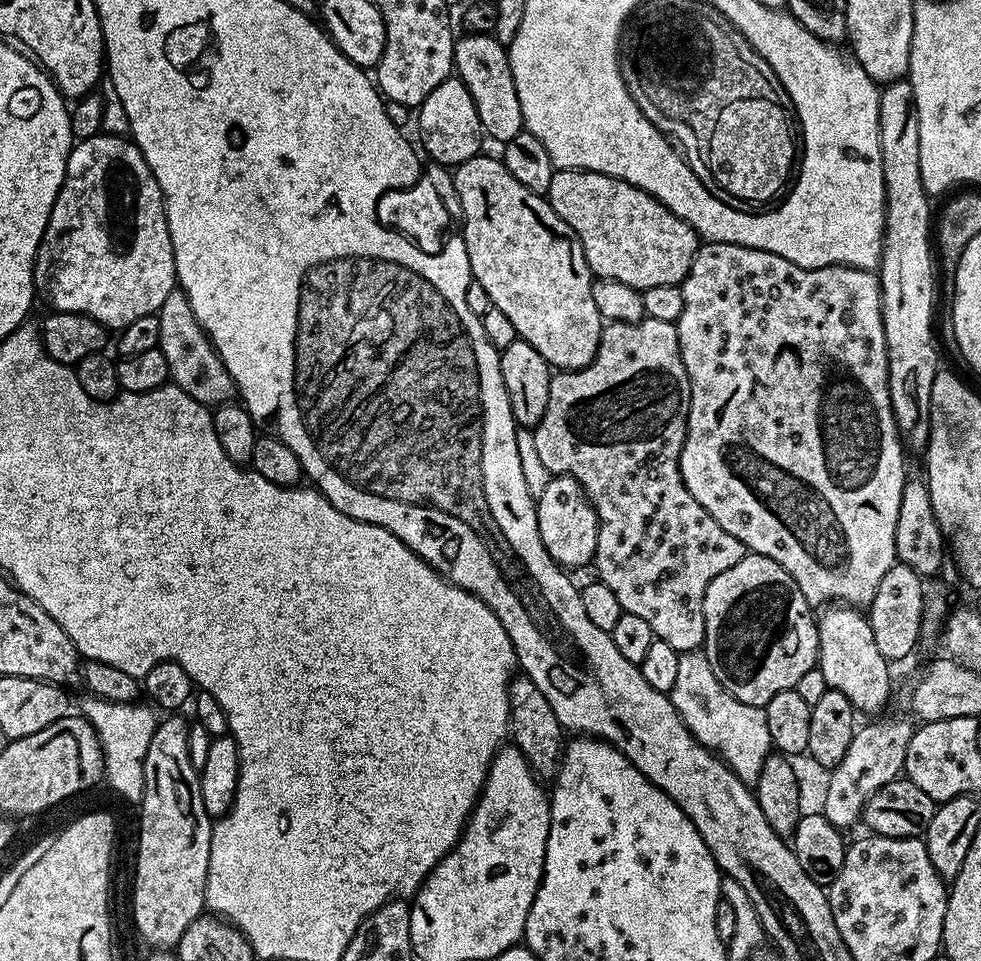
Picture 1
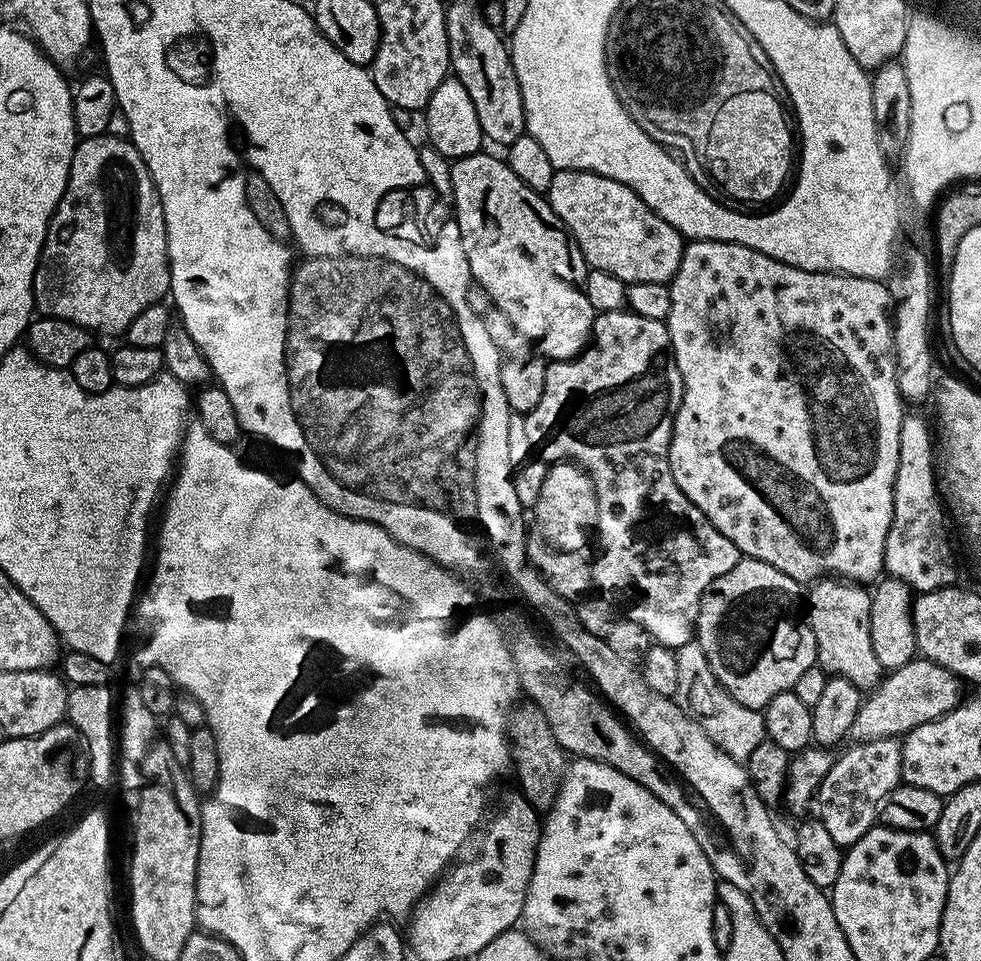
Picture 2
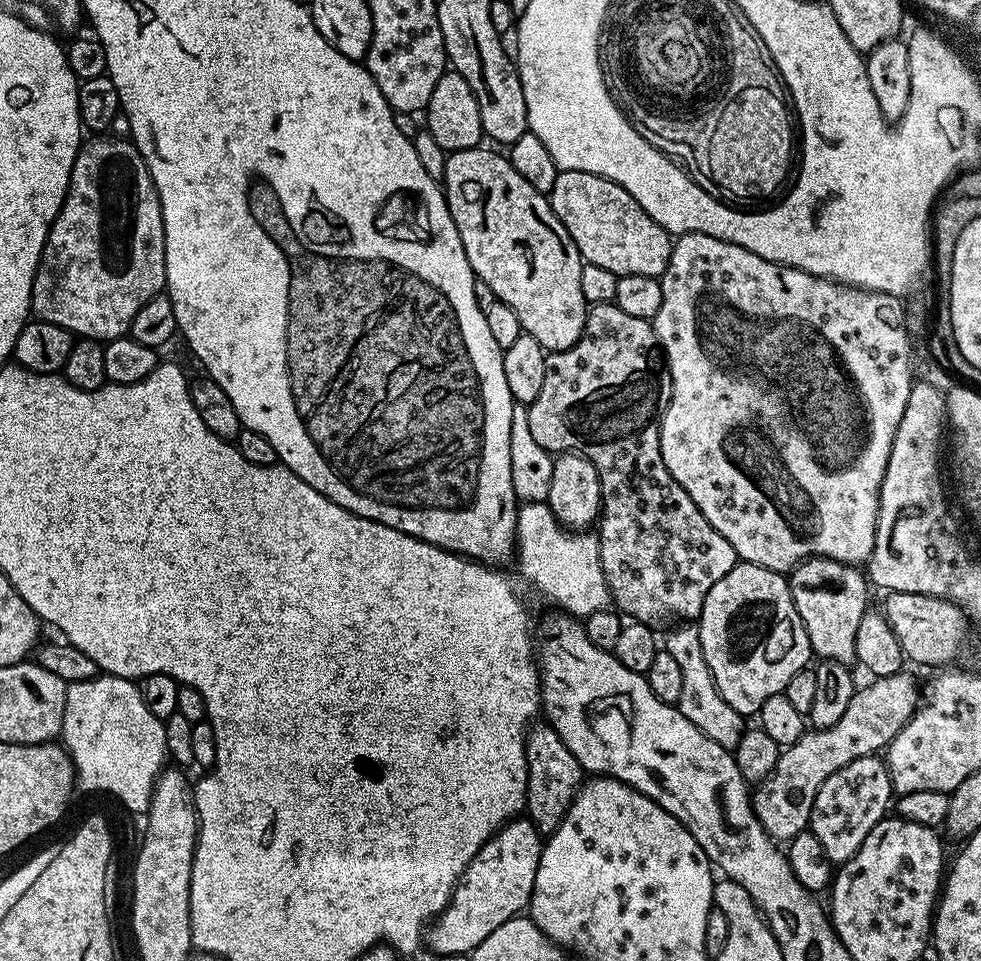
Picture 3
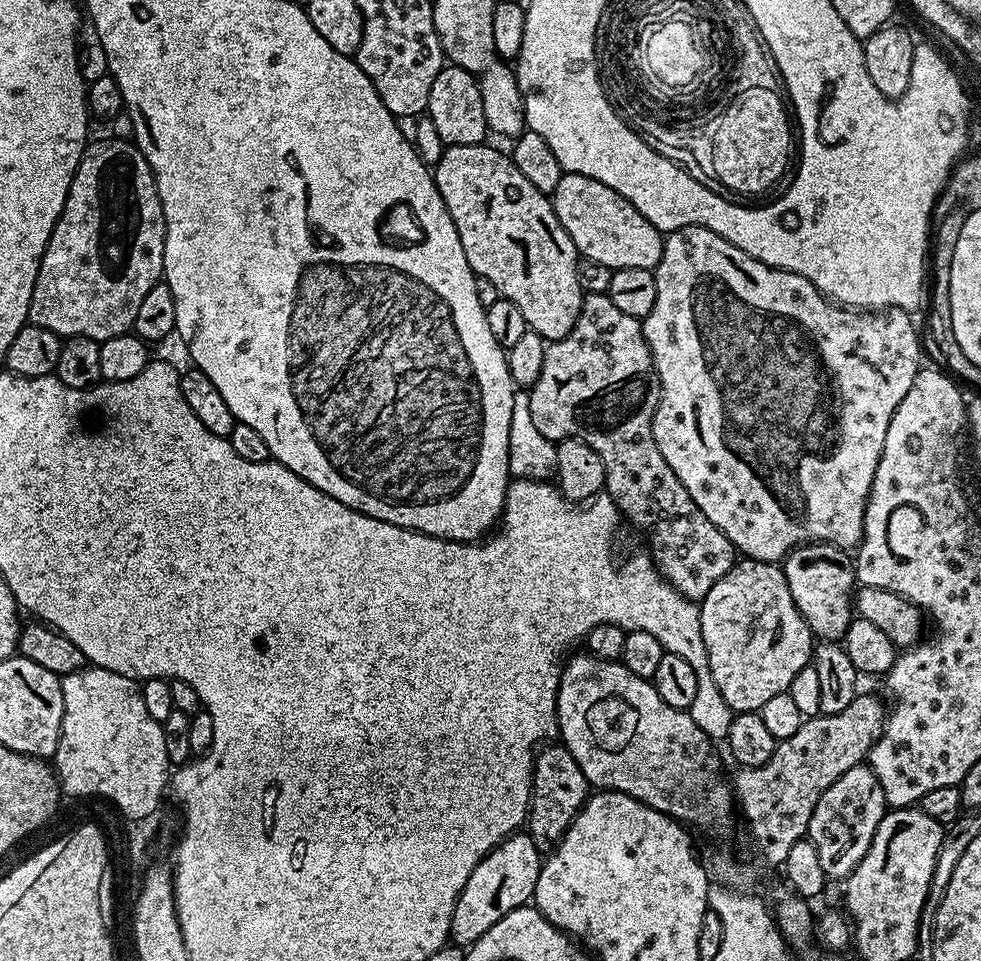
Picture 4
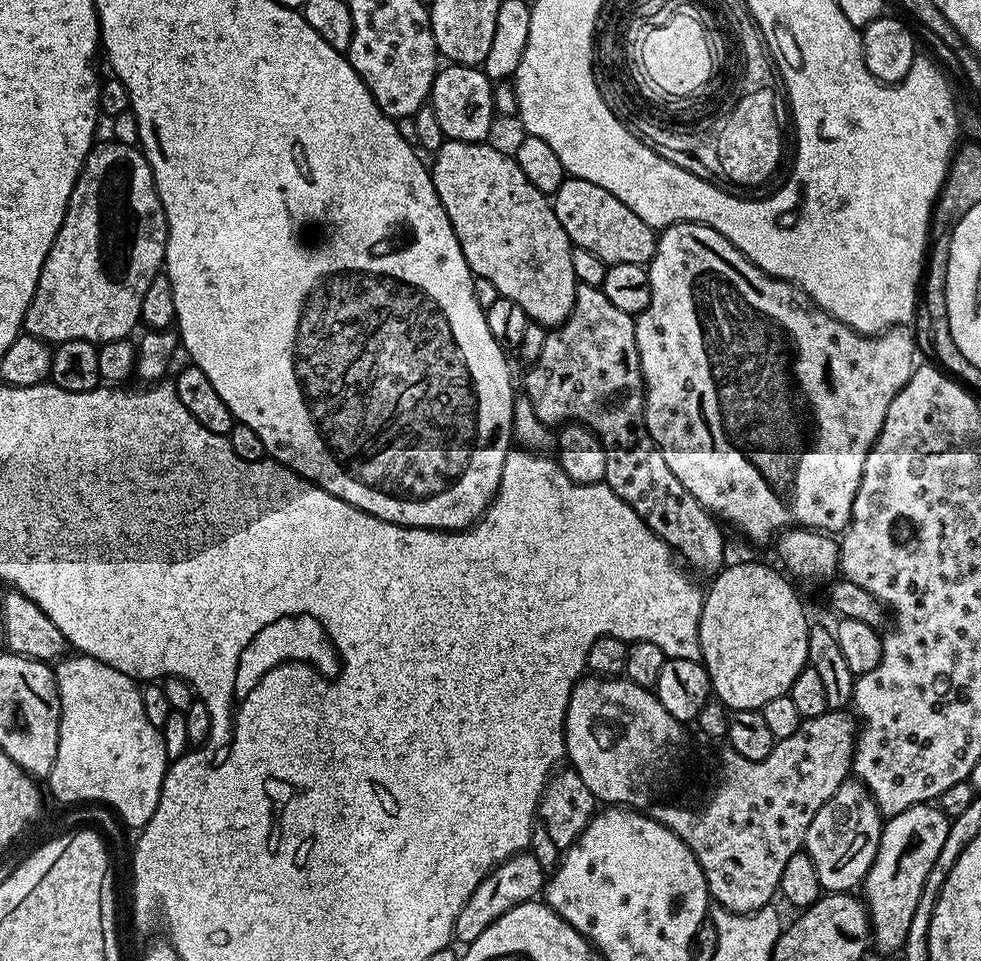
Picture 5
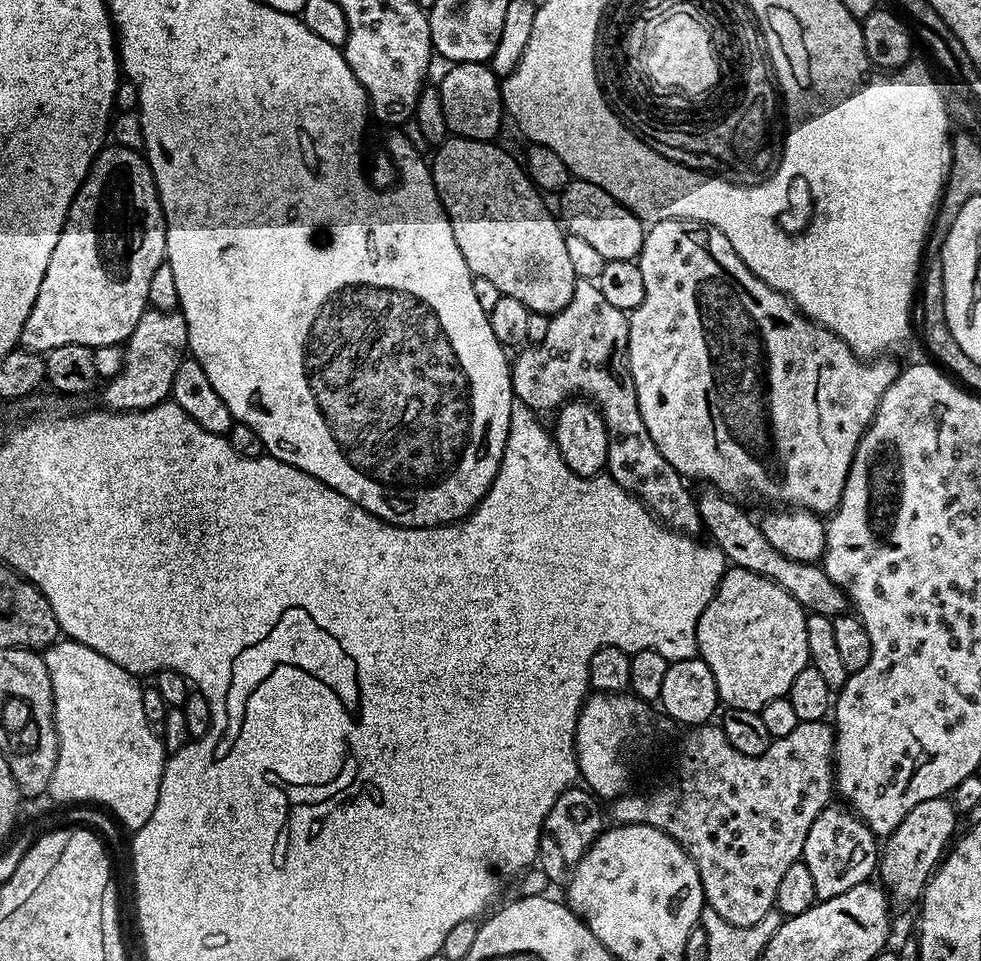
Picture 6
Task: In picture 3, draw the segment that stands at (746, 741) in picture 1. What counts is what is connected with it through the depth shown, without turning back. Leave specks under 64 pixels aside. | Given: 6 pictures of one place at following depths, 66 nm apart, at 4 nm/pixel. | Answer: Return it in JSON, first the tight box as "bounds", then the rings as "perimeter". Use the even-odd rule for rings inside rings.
{"bounds":[666,622,745,750],"perimeter":[[[692,622],[685,623],[680,627],[684,628],[674,629],[672,637],[666,644],[666,650],[670,654],[674,654],[678,666],[682,666],[684,671],[684,699],[679,705],[680,712],[686,714],[686,718],[690,718],[690,722],[694,722],[694,726],[698,726],[698,730],[702,730],[707,736],[714,738],[714,742],[718,742],[726,749],[734,750],[744,738],[745,717],[737,714],[734,706],[730,706],[730,702],[726,702],[726,698],[720,696],[718,686],[710,674],[710,666],[706,666],[706,654],[702,654],[699,627]]]}

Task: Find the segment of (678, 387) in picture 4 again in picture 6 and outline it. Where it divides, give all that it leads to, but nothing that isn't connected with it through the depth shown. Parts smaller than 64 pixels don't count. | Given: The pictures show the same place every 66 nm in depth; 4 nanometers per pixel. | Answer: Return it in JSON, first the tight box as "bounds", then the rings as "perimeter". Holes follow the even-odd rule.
{"bounds":[627,218,901,514],"perimeter":[[[669,218],[667,220],[655,221],[645,231],[642,250],[638,257],[638,263],[642,270],[642,282],[646,286],[646,298],[642,298],[642,302],[631,312],[627,313],[628,318],[628,369],[634,378],[634,390],[638,394],[638,410],[642,414],[642,422],[646,426],[646,430],[650,430],[650,438],[654,438],[654,446],[658,446],[658,450],[662,454],[662,458],[666,458],[666,462],[670,462],[670,466],[674,466],[674,470],[679,472],[685,478],[693,476],[696,480],[709,480],[713,489],[719,490],[729,497],[739,497],[740,488],[745,488],[746,491],[752,492],[756,488],[756,472],[761,472],[764,475],[764,485],[761,486],[760,492],[768,500],[773,500],[773,505],[784,505],[789,508],[805,508],[808,512],[817,514],[831,514],[836,511],[842,498],[842,492],[846,486],[848,471],[852,465],[854,454],[858,450],[860,439],[864,437],[864,431],[872,425],[874,414],[880,409],[882,402],[882,394],[886,394],[886,390],[896,377],[900,375],[901,365],[896,365],[894,361],[888,360],[892,358],[861,358],[854,354],[854,350],[850,350],[850,346],[842,338],[838,338],[838,334],[834,334],[829,328],[822,327],[821,324],[811,320],[809,316],[805,316],[788,297],[783,296],[778,290],[774,290],[770,286],[766,286],[766,282],[762,282],[762,278],[758,278],[746,266],[746,262],[742,262],[742,258],[738,258],[738,254],[734,250],[734,246],[730,246],[730,242],[726,238],[726,234],[722,234],[718,229],[711,228],[708,224],[703,224],[701,220],[681,220],[679,218]]]}

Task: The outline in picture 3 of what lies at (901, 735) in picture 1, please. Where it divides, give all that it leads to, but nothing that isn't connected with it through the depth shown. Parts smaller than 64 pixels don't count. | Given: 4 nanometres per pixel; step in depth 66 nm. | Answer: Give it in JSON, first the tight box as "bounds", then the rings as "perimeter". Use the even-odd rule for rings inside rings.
{"bounds":[810,754,893,866],"perimeter":[[[876,754],[846,762],[842,770],[834,770],[834,774],[822,782],[822,790],[818,790],[818,798],[814,798],[810,831],[822,842],[822,850],[826,850],[826,858],[833,866],[842,865],[858,854],[858,846],[866,842],[866,834],[889,815],[893,800],[888,765]]]}

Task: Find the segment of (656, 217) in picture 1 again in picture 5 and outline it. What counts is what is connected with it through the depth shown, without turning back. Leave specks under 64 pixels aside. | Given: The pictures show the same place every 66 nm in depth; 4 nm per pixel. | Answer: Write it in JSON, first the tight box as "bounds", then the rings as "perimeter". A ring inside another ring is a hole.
{"bounds":[554,178,657,265],"perimeter":[[[565,178],[554,194],[554,207],[558,222],[562,222],[562,230],[566,230],[573,245],[590,250],[607,265],[622,262],[647,265],[656,253],[657,233],[653,228],[642,222],[630,206],[618,202],[610,190],[602,190],[594,182]]]}

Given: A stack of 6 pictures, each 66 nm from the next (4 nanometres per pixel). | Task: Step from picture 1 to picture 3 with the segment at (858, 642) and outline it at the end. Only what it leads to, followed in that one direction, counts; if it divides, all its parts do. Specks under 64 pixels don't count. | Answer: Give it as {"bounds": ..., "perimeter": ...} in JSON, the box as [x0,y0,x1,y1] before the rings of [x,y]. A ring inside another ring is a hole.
{"bounds":[787,556,870,665],"perimeter":[[[812,556],[796,565],[787,581],[794,606],[798,606],[798,614],[806,626],[813,653],[820,660],[837,660],[840,664],[851,665],[856,660],[858,628],[870,610],[870,581],[867,575],[855,564],[843,564],[825,556]]]}

